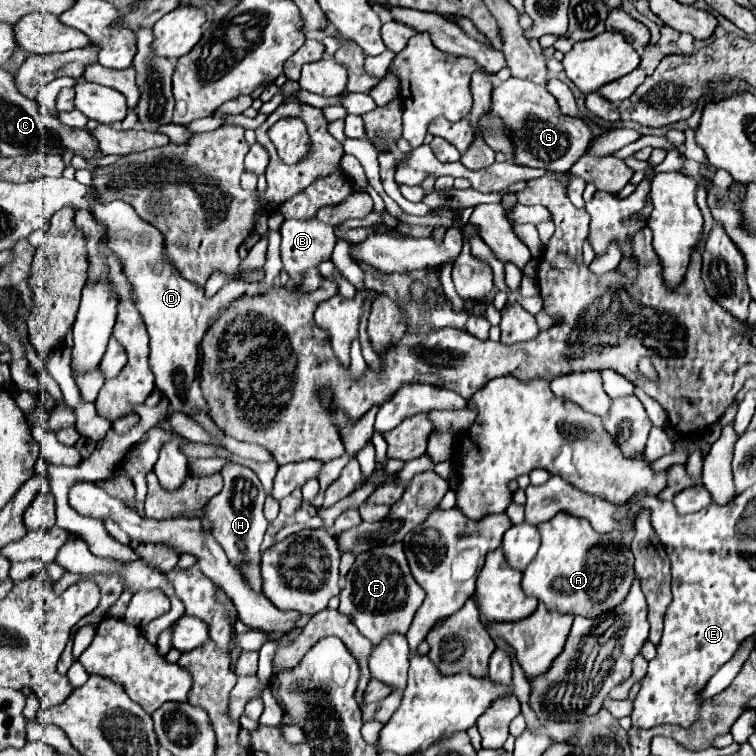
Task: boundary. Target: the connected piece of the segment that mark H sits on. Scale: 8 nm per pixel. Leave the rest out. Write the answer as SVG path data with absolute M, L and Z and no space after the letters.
M228 461L222 467L222 479L224 479L224 487L218 495L214 495L206 505L204 505L204 515L202 519L208 519L212 523L212 533L216 537L216 541L222 545L222 549L226 551L230 563L240 569L240 573L244 575L246 583L256 591L262 593L262 579L260 579L260 545L268 527L268 521L262 515L262 507L264 507L264 489L260 479L256 477L256 473L246 467L240 465L236 461Z

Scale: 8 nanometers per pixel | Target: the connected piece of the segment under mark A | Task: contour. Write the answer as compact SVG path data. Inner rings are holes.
M564 511L556 513L550 521L540 523L538 531L542 545L522 577L522 589L526 595L542 601L548 611L590 619L602 615L604 611L612 611L612 607L618 607L624 601L636 577L630 547L620 547L618 541L614 543L612 535L596 533L586 519ZM596 547L616 547L616 553L590 553Z

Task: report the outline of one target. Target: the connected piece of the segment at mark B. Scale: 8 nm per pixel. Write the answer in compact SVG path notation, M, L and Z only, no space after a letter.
M288 219L282 223L280 233L282 263L296 285L302 283L306 269L318 267L322 261L330 259L337 240L333 227L318 219Z

